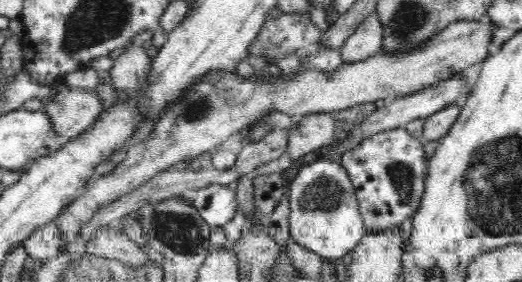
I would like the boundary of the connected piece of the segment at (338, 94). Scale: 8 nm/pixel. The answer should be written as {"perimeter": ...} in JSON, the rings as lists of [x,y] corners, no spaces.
{"perimeter":[[[467,19],[456,20],[434,35],[431,41],[414,49],[413,53],[387,55],[377,52],[358,62],[343,62],[333,75],[309,70],[283,81],[277,81],[274,77],[261,80],[259,76],[247,79],[235,71],[215,71],[205,75],[179,102],[157,119],[148,139],[127,147],[126,158],[117,163],[110,174],[96,176],[53,220],[62,239],[58,253],[65,251],[69,243],[77,241],[81,227],[99,211],[97,207],[135,191],[179,161],[196,159],[203,151],[213,152],[217,145],[221,145],[231,135],[244,133],[257,121],[268,118],[273,111],[285,113],[294,119],[311,114],[332,114],[345,108],[375,103],[380,99],[388,101],[394,97],[418,93],[454,74],[464,72],[472,65],[481,64],[487,58],[487,45],[495,27],[497,24],[494,22],[493,25],[483,25]]]}

